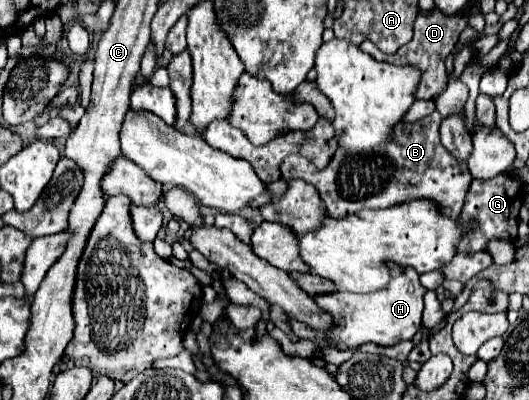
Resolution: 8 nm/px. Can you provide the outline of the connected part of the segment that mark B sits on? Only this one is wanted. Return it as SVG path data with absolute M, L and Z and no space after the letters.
M434 111L414 123L396 125L396 141L372 151L346 153L338 149L326 169L316 169L306 157L290 155L282 161L282 179L312 183L326 203L330 217L348 217L362 209L392 207L412 199L434 199L448 217L458 217L472 175L464 161L456 161L440 141L440 113Z

